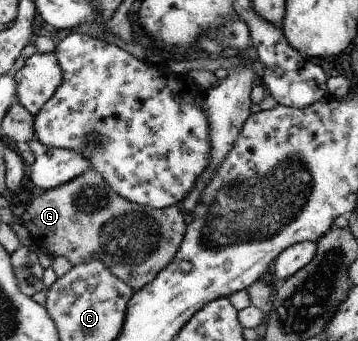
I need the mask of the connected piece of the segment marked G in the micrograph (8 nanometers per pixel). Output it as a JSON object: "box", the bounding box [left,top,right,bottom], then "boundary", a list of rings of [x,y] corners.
{"box":[19,169,188,291],"boundary":[[[89,169],[63,185],[39,192],[26,205],[19,222],[27,228],[34,248],[47,249],[53,257],[67,257],[73,266],[97,259],[136,291],[151,283],[173,261],[183,241],[188,219],[177,206],[155,209],[123,199],[107,185],[99,171]]]}

